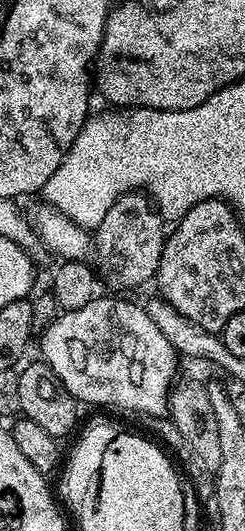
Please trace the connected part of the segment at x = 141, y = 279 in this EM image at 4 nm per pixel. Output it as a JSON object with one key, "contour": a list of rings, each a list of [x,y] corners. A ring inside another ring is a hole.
{"contour":[[[121,193],[114,207],[106,211],[106,219],[102,219],[94,230],[94,261],[106,281],[108,276],[109,283],[116,289],[136,289],[147,281],[149,284],[162,259],[166,236],[164,224],[165,218],[147,193]]]}

